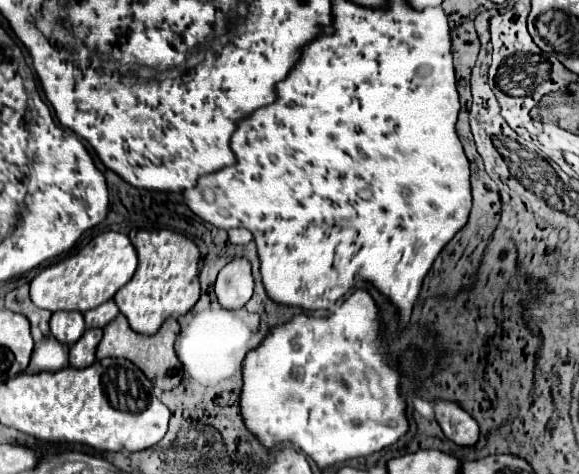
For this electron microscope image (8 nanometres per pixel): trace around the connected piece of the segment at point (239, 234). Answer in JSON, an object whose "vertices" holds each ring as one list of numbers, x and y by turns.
{"vertices":[[235,228,229,232,229,240,233,244,247,244,253,240,253,234,249,230,243,230,243,228]]}

